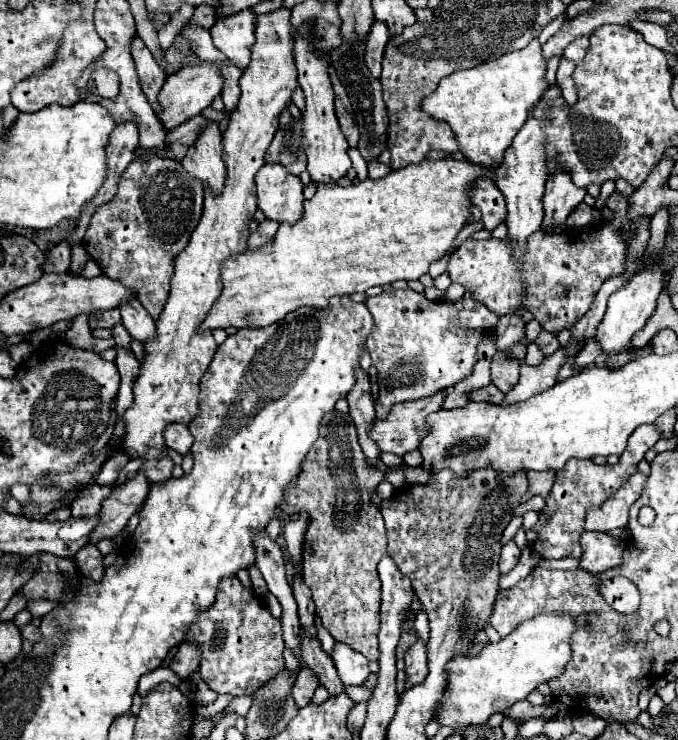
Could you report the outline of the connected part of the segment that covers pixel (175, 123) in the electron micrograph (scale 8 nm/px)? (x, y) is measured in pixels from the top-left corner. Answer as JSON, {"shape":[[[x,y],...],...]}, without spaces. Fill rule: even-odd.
{"shape":[[[201,61],[199,65],[187,65],[181,67],[181,71],[169,75],[165,79],[165,85],[161,89],[161,105],[165,107],[165,129],[171,131],[179,127],[183,121],[189,121],[193,115],[199,115],[205,107],[213,103],[213,99],[223,89],[223,75],[221,75],[221,63],[209,63]]]}

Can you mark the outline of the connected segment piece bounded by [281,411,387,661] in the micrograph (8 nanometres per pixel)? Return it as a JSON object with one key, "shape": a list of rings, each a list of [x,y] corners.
{"shape":[[[331,411],[325,415],[325,423],[321,423],[321,435],[309,451],[309,459],[305,463],[305,471],[301,471],[301,479],[297,487],[289,487],[289,495],[285,495],[285,503],[281,503],[281,511],[291,515],[299,511],[309,513],[309,527],[305,531],[303,541],[303,581],[313,593],[313,601],[317,605],[317,617],[321,625],[331,633],[337,643],[345,643],[355,651],[363,653],[369,661],[379,659],[379,607],[381,607],[381,581],[377,575],[377,563],[381,555],[387,551],[387,535],[381,519],[381,511],[369,503],[369,487],[379,485],[385,479],[383,473],[369,471],[365,467],[365,455],[357,443],[357,431],[347,413]]]}

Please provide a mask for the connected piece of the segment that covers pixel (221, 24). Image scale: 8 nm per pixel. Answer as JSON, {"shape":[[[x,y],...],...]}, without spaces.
{"shape":[[[247,7],[233,15],[219,15],[211,29],[215,47],[241,69],[245,69],[249,63],[249,51],[255,43],[257,17],[259,15]]]}

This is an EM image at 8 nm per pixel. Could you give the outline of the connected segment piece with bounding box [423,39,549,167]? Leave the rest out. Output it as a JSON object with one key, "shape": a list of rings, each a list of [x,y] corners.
{"shape":[[[533,39],[519,51],[505,53],[493,61],[481,63],[473,69],[463,69],[443,77],[439,87],[423,103],[423,109],[435,119],[451,125],[459,141],[459,151],[475,165],[499,165],[505,149],[513,143],[513,135],[525,123],[529,109],[543,97],[549,87],[545,77],[547,59],[543,57],[541,43]]]}

